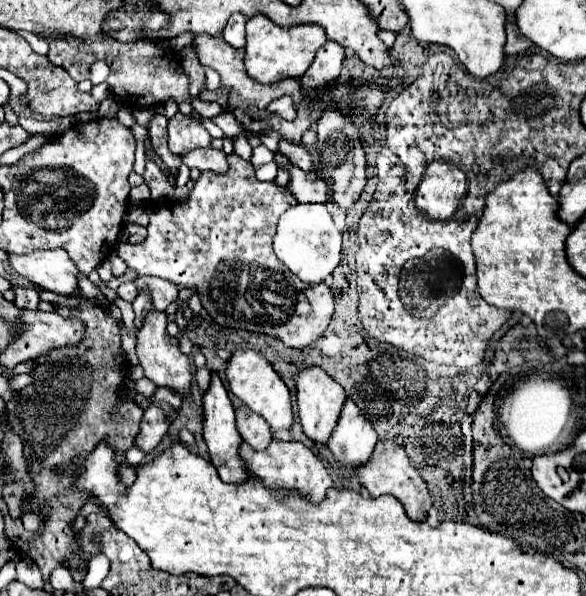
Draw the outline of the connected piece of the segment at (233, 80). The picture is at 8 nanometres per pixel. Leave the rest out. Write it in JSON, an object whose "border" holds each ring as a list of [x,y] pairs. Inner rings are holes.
{"border":[[[198,35],[192,39],[192,47],[200,57],[200,63],[204,67],[214,69],[220,77],[222,77],[222,85],[232,93],[232,97],[228,97],[228,105],[226,111],[232,113],[236,117],[236,121],[248,131],[248,133],[260,133],[260,129],[266,125],[270,129],[280,131],[282,139],[292,141],[292,143],[300,143],[300,137],[304,135],[304,131],[308,131],[310,127],[316,125],[318,117],[322,117],[322,109],[324,105],[314,105],[314,109],[306,109],[306,105],[302,105],[302,93],[298,93],[298,81],[280,81],[278,85],[258,85],[258,81],[254,81],[252,77],[246,75],[244,65],[242,65],[242,49],[234,49],[230,47],[222,37],[210,37],[210,35]],[[282,95],[290,95],[292,99],[296,99],[296,119],[294,121],[286,121],[276,113],[268,113],[266,107],[282,97]]]}

